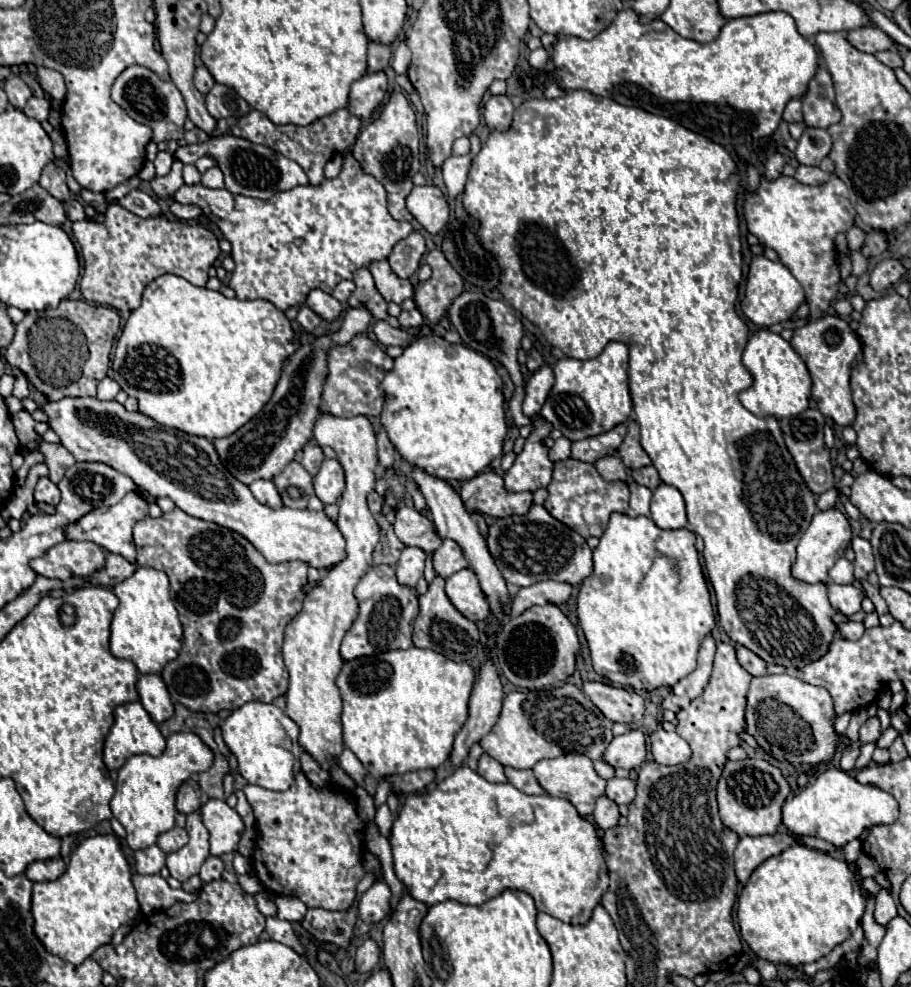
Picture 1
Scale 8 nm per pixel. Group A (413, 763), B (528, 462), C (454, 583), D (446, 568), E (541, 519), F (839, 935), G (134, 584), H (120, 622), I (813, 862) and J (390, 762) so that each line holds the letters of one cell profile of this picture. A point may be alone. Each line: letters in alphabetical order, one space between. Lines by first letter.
A J
B
C
D
E
F I
G H

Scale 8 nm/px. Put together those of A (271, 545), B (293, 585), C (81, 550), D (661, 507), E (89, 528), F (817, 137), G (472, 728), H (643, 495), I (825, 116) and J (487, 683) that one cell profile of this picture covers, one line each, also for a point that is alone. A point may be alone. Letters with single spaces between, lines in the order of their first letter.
A
B
C
D
E
F
G J
H
I

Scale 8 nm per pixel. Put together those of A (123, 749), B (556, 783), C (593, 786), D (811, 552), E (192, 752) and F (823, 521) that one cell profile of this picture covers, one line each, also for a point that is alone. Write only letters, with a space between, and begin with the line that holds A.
A
B C
D F
E

